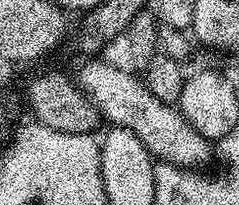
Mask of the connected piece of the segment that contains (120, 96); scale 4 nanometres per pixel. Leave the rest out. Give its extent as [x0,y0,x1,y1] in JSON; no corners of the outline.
[76,58,212,170]

